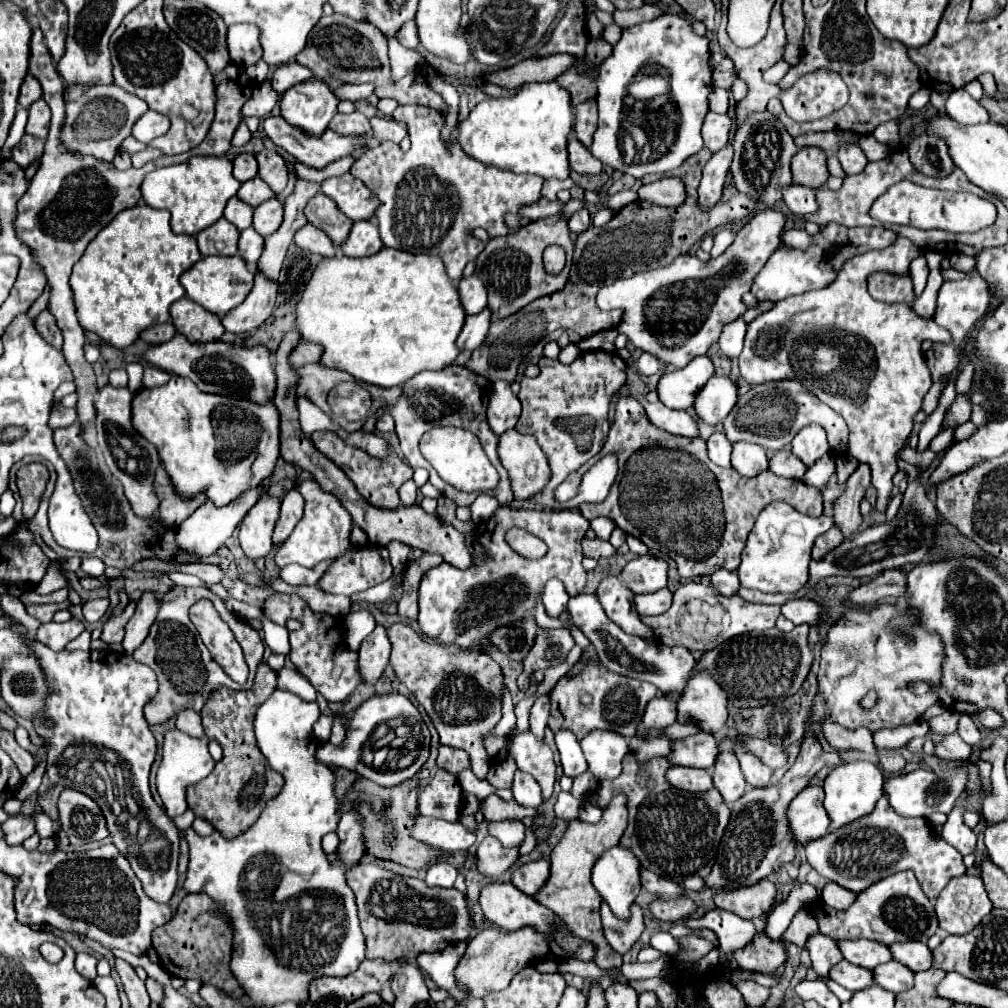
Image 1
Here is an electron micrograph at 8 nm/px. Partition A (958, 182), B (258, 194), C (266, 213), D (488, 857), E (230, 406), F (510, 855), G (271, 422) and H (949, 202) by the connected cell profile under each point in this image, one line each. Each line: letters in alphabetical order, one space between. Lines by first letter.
A
B
C
D F
E G
H

